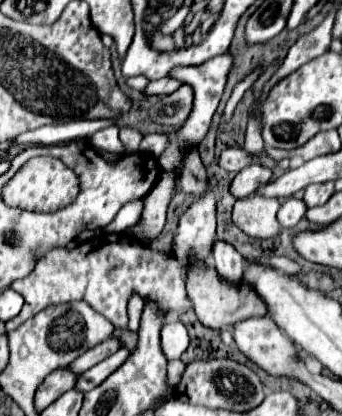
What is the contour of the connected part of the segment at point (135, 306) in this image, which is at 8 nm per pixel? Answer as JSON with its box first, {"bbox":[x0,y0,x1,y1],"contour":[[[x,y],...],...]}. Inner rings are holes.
{"bbox":[128,294,144,332],"contour":[[[134,294],[134,296],[130,298],[130,304],[128,304],[128,314],[130,314],[130,324],[128,324],[128,328],[130,328],[132,332],[138,332],[138,330],[140,330],[142,310],[144,310],[144,302],[142,302],[142,298],[140,298],[138,294]]]}

